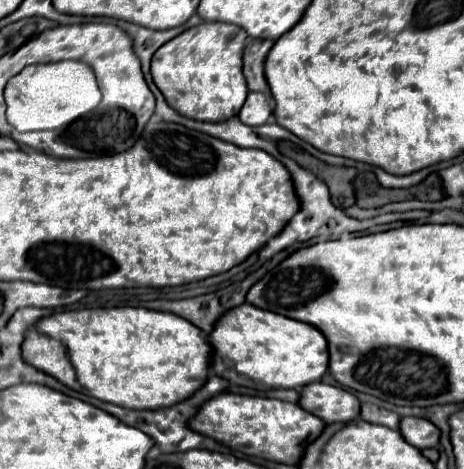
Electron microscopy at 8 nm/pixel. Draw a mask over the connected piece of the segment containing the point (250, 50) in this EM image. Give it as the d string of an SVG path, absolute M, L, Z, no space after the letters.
M248 39L244 49L244 77L250 91L266 91L268 83L264 77L264 61L270 49L274 47L272 39Z

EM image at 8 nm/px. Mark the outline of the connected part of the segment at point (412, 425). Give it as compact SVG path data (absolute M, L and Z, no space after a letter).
M404 417L400 421L400 433L408 443L412 443L418 449L436 447L440 441L440 429L428 419L420 417Z

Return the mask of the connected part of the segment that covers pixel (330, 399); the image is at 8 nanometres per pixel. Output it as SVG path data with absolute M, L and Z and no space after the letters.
M310 383L302 389L300 405L312 415L320 415L324 423L348 423L360 417L360 401L344 387L328 383Z

